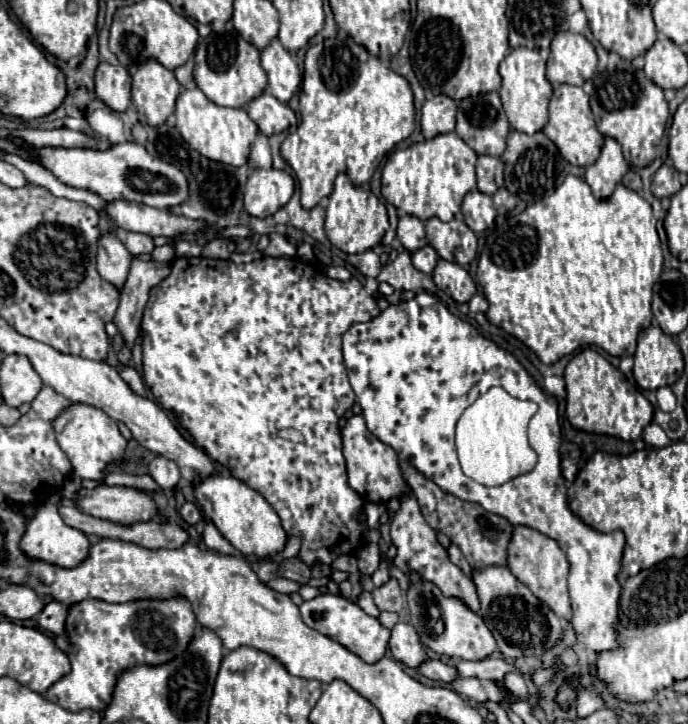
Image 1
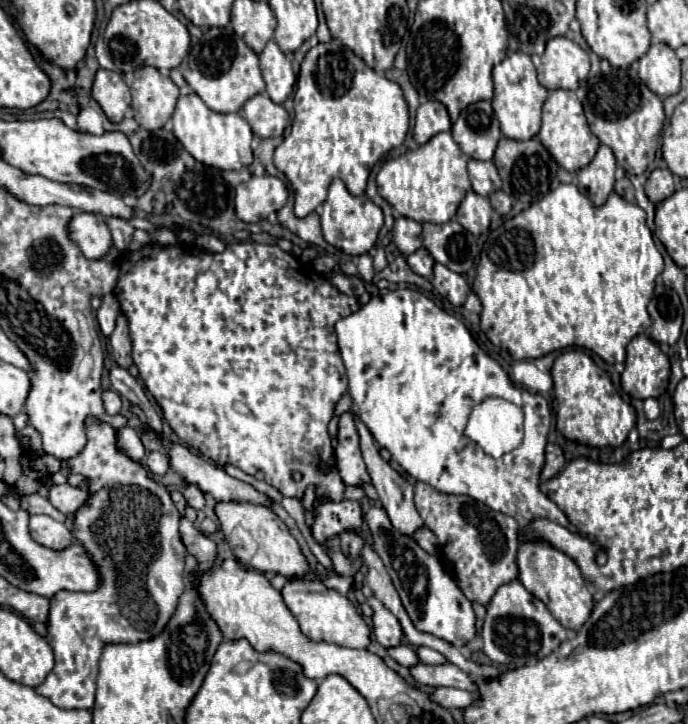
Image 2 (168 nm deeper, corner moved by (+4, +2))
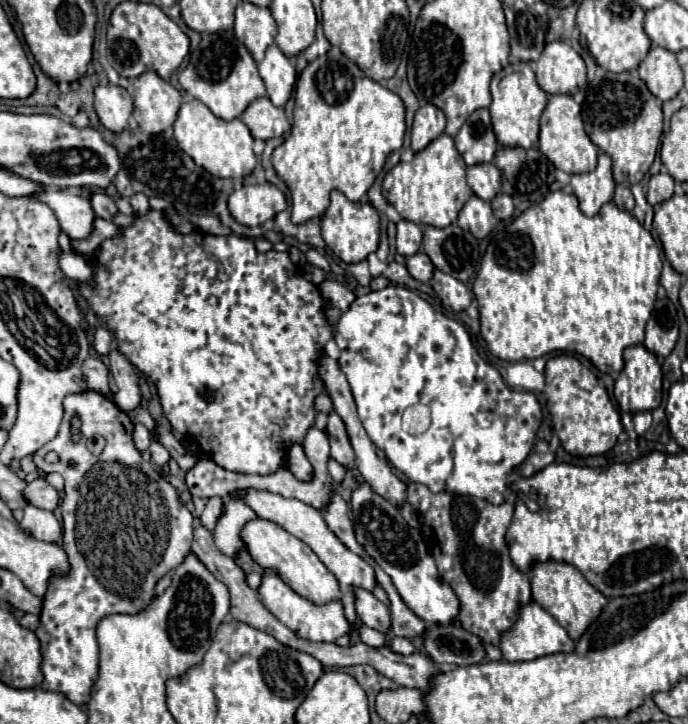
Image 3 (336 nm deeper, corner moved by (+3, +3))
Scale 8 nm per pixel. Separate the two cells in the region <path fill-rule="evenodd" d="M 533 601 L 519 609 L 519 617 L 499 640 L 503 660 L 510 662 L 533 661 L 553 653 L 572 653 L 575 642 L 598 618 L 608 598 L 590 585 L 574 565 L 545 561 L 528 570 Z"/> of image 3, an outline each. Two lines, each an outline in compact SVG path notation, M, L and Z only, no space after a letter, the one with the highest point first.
M556 561L536 563L531 566L527 575L530 581L532 599L542 609L548 611L566 629L569 637L575 642L582 638L582 634L590 627L591 622L598 618L600 612L603 611L603 606L609 601L598 589L588 583L577 567L568 563Z
M533 600L519 609L518 620L500 638L499 649L502 651L503 660L524 662L533 661L545 655L553 655L553 653L572 653L575 651L575 641L548 611L542 609Z

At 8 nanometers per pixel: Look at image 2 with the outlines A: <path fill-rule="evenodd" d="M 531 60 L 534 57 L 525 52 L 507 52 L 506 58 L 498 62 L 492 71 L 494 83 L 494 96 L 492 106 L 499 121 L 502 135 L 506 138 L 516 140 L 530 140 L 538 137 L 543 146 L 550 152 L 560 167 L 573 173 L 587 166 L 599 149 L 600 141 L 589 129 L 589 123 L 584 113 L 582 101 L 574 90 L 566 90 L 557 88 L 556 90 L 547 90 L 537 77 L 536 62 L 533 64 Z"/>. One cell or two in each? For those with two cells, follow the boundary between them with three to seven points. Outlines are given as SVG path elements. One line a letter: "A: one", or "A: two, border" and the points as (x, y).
A: two, border (550, 90), (541, 108), (541, 123), (538, 136)

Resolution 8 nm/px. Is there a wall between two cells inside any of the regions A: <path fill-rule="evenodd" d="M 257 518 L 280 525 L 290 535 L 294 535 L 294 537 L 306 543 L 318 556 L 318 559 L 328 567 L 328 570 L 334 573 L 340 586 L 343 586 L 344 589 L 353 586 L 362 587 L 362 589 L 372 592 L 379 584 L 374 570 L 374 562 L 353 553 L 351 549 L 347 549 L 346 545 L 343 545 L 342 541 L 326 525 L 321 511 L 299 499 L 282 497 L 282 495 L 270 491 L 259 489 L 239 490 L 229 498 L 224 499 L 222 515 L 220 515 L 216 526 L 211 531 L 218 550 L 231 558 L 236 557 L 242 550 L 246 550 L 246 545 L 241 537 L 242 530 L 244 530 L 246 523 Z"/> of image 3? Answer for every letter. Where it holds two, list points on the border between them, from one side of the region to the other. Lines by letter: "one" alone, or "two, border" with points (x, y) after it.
A: two, border (232, 495), (239, 494), (257, 517)

